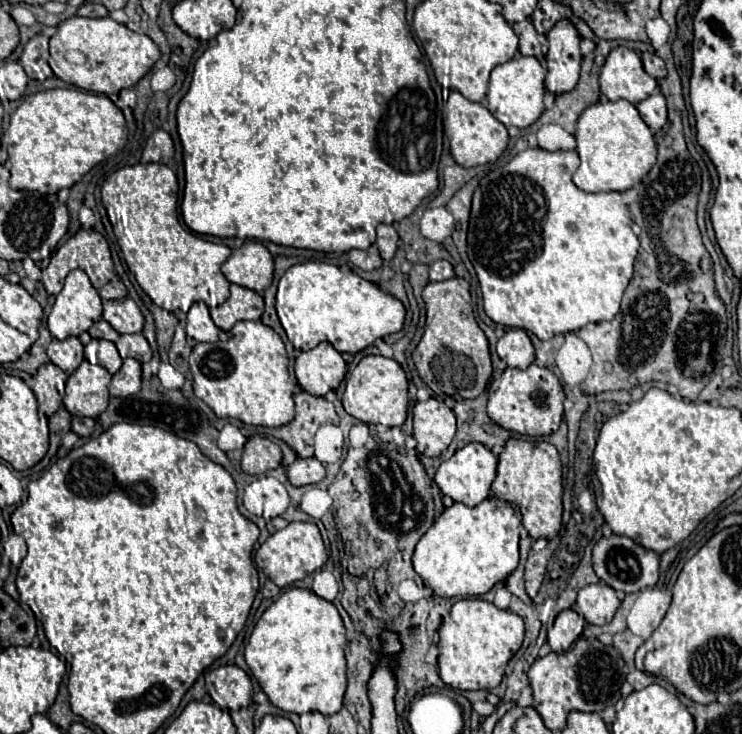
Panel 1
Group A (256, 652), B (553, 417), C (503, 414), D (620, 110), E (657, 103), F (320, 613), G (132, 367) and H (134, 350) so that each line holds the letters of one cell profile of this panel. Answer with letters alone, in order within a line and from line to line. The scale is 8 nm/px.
A F
B C
D
E
G
H

